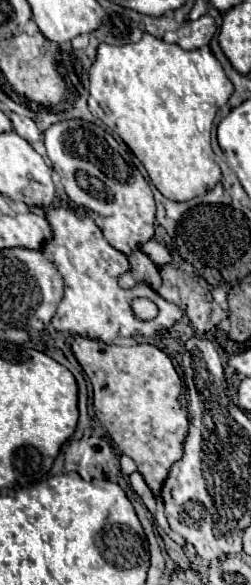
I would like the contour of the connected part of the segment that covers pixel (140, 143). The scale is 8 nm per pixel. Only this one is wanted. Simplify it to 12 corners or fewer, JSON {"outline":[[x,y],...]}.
{"outline":[[98,45],[92,115],[186,201],[234,85],[210,49]]}

